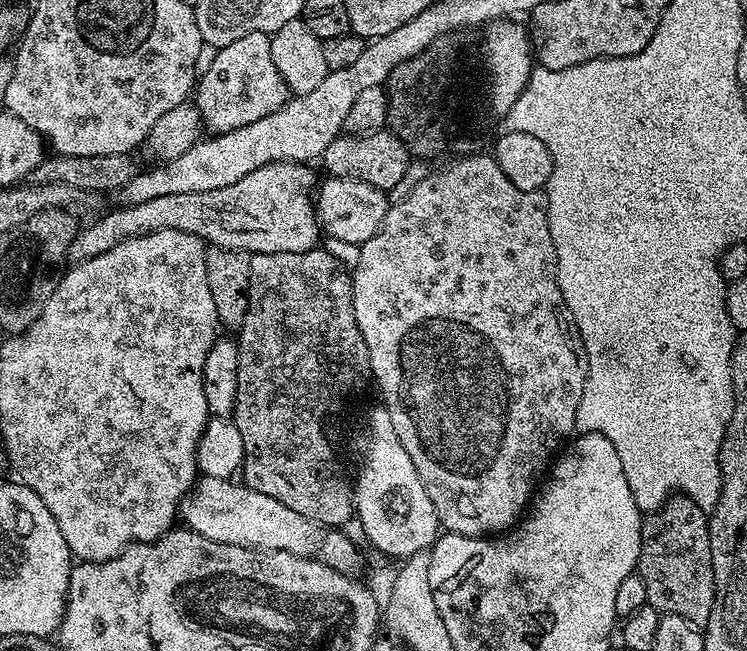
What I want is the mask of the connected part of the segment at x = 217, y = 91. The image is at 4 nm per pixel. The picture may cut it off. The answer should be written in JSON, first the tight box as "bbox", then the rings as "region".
{"bbox":[194,32,288,133],"region":[[[267,32],[246,34],[230,42],[230,46],[218,48],[210,70],[199,73],[194,103],[200,111],[203,127],[209,133],[233,132],[235,128],[250,126],[250,122],[274,114],[274,110],[288,101],[288,87],[282,74],[278,74],[278,66],[274,66],[274,54],[270,54],[271,41]]]}

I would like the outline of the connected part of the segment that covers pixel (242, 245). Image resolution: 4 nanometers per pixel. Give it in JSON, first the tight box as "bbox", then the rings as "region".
{"bbox":[68,162,322,261],"region":[[[278,162],[267,164],[234,182],[230,186],[221,186],[218,190],[191,192],[190,194],[162,194],[162,198],[150,198],[150,202],[138,202],[137,205],[118,206],[117,209],[93,222],[89,228],[81,227],[74,242],[68,248],[68,255],[73,261],[89,260],[106,250],[114,250],[130,238],[142,238],[158,230],[182,230],[194,234],[205,245],[214,248],[233,248],[243,252],[305,252],[317,247],[322,240],[320,221],[316,219],[314,200],[310,193],[317,187],[318,179],[311,172],[307,163],[291,164]]]}

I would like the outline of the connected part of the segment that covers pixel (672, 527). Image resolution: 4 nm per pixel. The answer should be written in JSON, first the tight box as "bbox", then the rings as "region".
{"bbox":[638,496,714,626],"region":[[[669,496],[668,501],[656,512],[647,513],[643,517],[640,526],[640,562],[638,565],[638,574],[642,578],[642,583],[646,585],[647,604],[654,606],[661,614],[678,614],[682,618],[689,620],[691,624],[697,626],[707,625],[710,618],[710,610],[714,606],[714,562],[710,558],[710,530],[708,529],[709,513],[703,508],[699,508],[689,496]]]}

